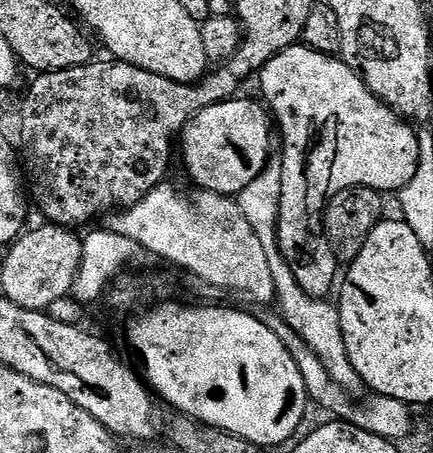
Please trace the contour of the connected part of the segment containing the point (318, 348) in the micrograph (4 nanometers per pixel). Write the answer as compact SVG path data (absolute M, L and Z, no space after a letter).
M279 160L269 161L268 167L260 173L258 180L238 195L242 208L242 216L254 228L262 249L266 252L266 260L270 263L270 273L274 276L274 290L279 313L283 315L286 324L302 336L302 340L322 360L322 368L330 372L333 382L337 382L348 391L349 395L356 396L359 390L365 389L364 382L354 372L354 364L350 364L350 356L346 352L346 340L342 336L342 320L340 311L331 301L310 296L298 284L294 272L290 272L290 264L286 264L286 256L280 251L278 240L278 220L280 219L280 201L282 200L282 164Z

